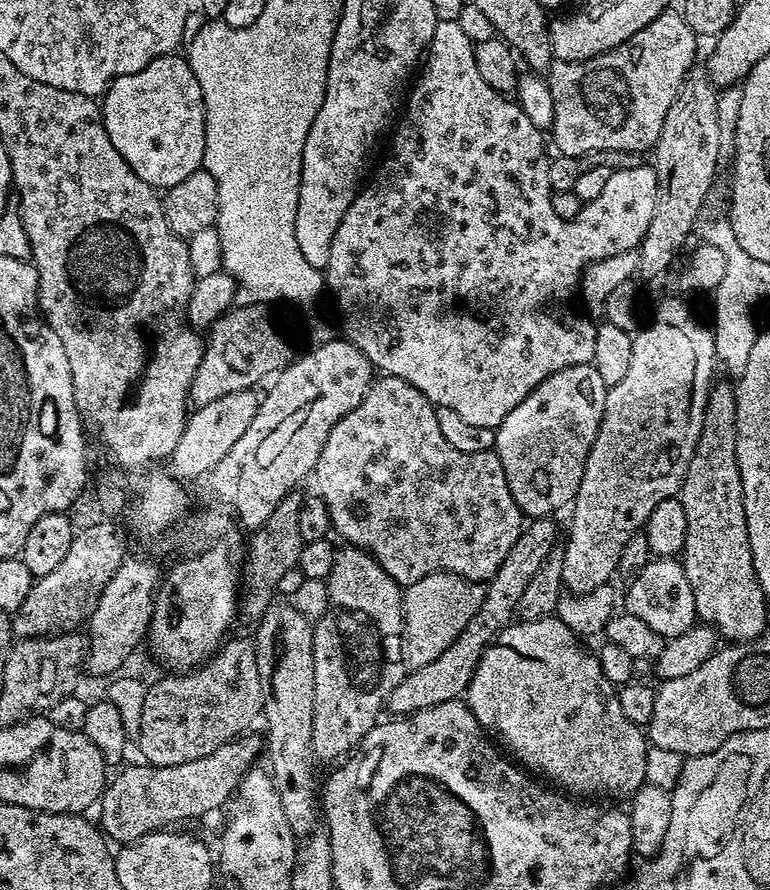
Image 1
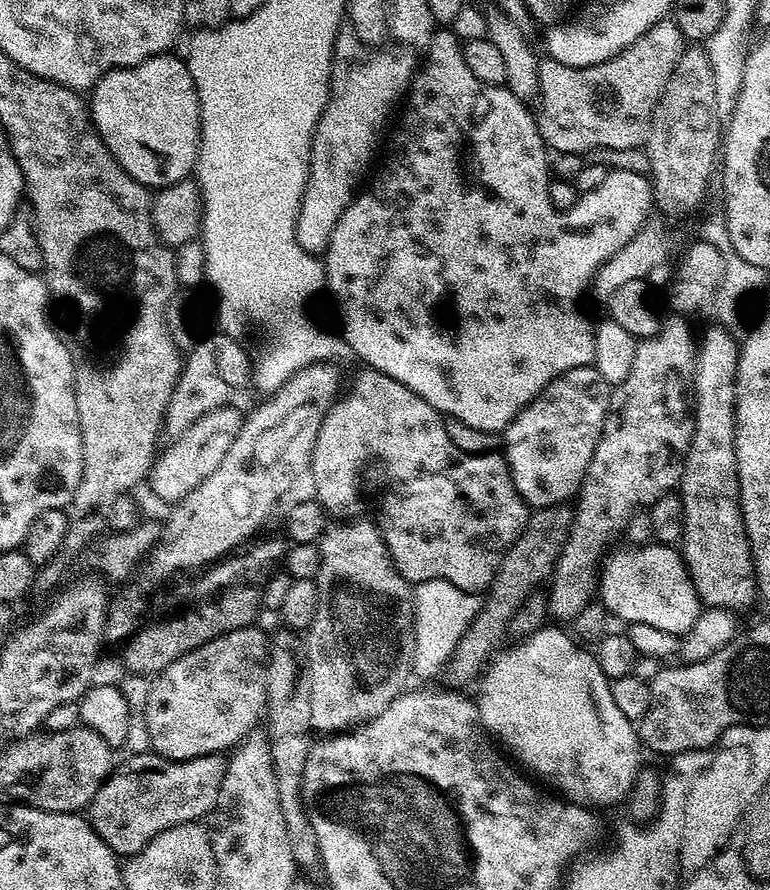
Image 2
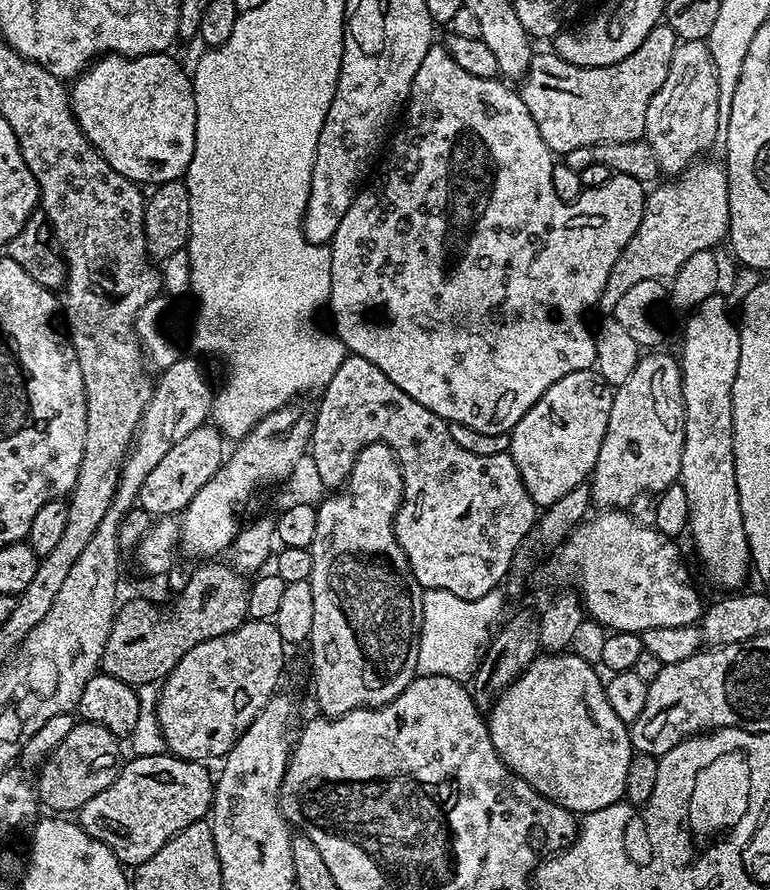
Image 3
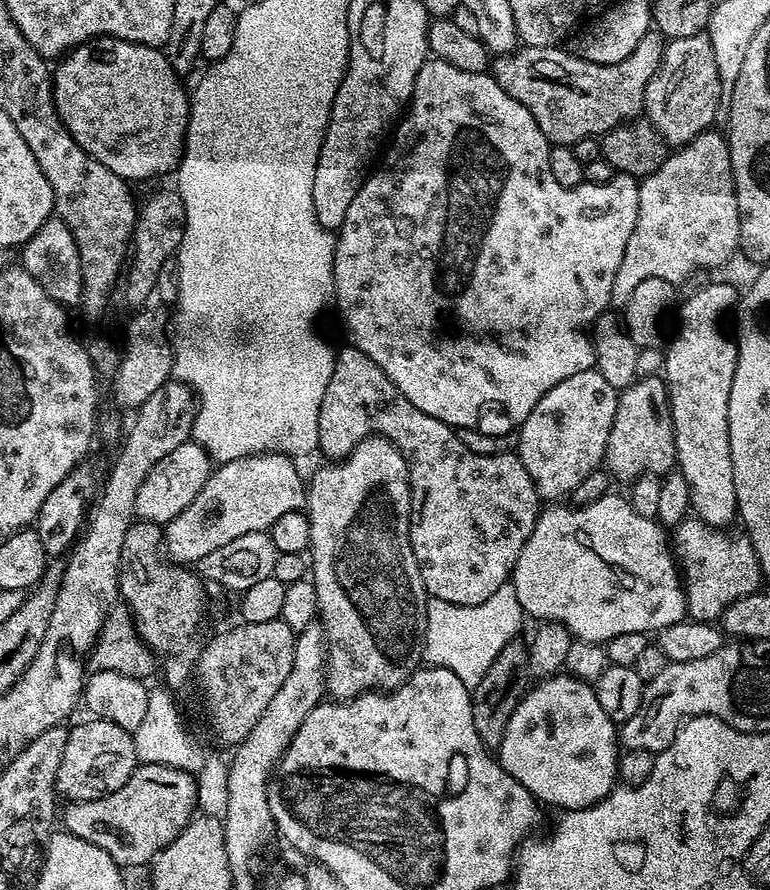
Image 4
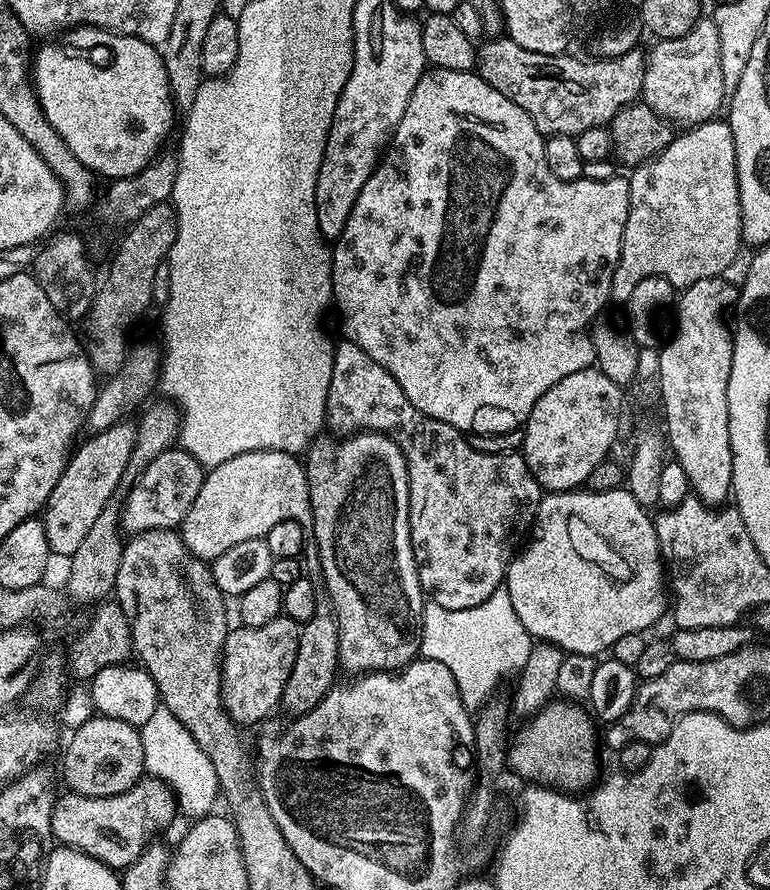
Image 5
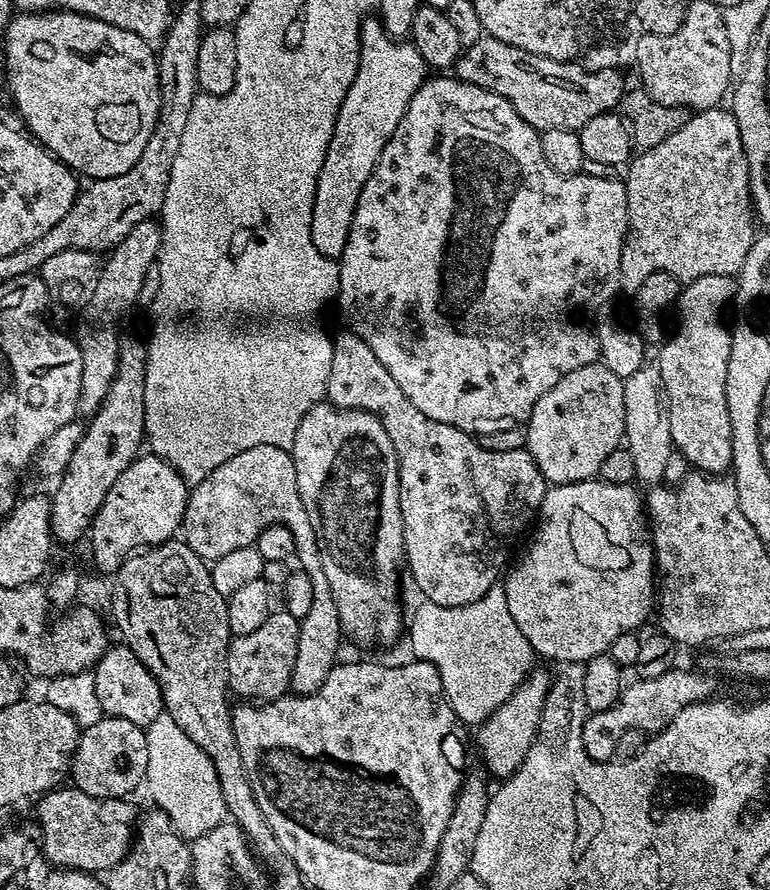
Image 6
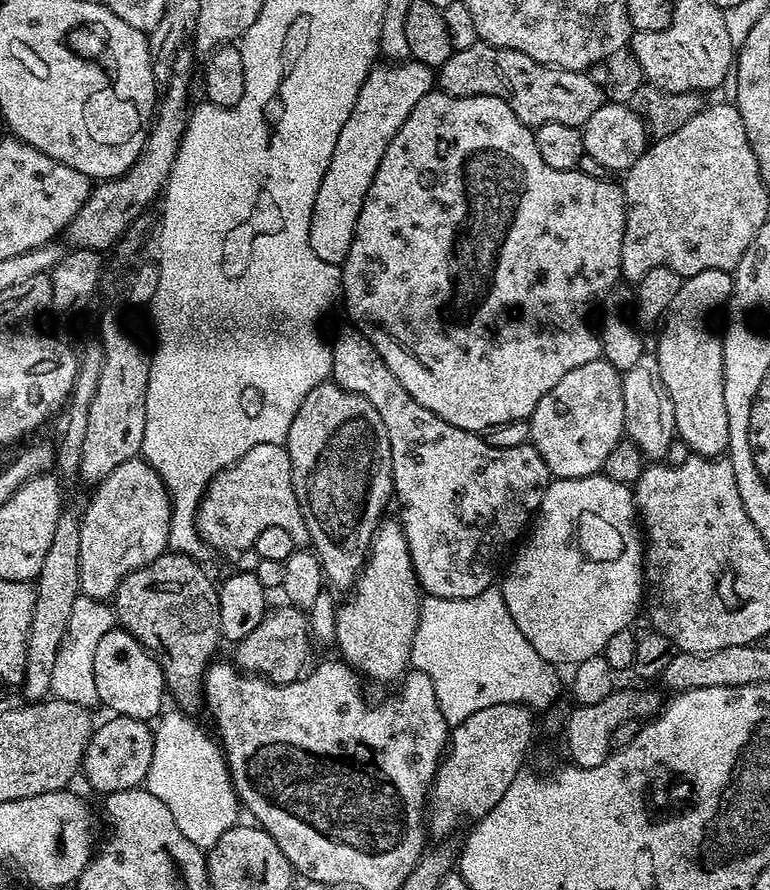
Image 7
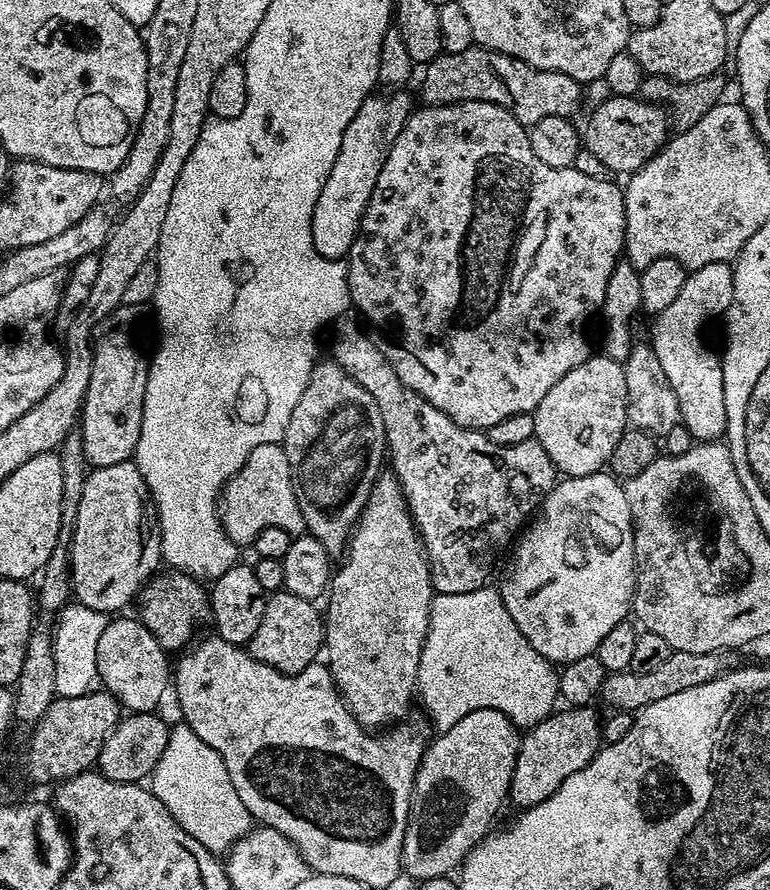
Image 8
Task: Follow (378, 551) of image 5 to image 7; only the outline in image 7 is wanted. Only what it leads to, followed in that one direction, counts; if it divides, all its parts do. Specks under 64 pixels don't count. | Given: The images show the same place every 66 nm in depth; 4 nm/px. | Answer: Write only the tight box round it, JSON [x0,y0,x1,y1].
[286,382,394,589]

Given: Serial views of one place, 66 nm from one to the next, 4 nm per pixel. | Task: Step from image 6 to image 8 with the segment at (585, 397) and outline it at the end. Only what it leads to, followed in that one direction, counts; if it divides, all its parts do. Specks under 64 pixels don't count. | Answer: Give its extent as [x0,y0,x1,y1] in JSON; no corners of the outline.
[534,354,629,477]

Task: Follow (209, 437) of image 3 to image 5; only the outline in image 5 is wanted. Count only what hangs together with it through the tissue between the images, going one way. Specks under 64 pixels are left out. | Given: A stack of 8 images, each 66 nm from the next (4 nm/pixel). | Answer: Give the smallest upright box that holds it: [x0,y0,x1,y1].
[119,446,205,534]

